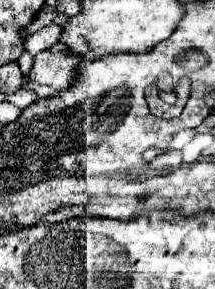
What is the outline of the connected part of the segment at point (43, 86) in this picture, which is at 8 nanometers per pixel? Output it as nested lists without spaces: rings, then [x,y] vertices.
[[[67,51],[61,53],[37,53],[33,57],[33,67],[27,75],[23,75],[23,89],[37,93],[37,97],[51,97],[65,91],[75,79],[75,67],[81,57],[71,55]]]

